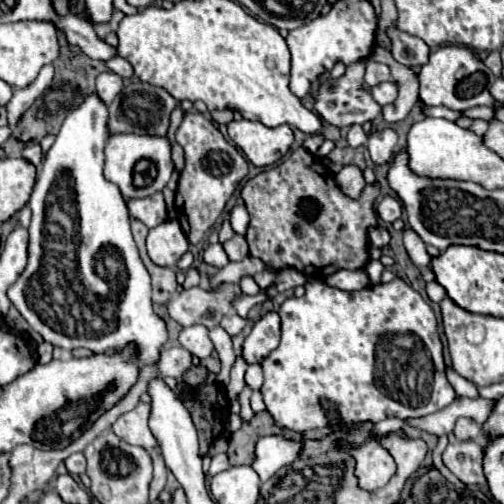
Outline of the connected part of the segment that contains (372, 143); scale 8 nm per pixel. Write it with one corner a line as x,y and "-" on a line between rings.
383,129
383,131
373,131
369,135
369,153
371,153
371,161
375,165
385,165
391,163
393,157
393,149
397,145
397,133
393,129

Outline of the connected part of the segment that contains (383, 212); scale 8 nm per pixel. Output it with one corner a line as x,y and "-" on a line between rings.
383,197
379,203
377,203
377,215
381,217
381,221
385,223
393,223
395,219
399,219
403,215
401,211
401,203
393,197

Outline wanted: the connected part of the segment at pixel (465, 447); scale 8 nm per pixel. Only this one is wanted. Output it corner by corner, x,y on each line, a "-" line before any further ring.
459,441
455,445
447,445
443,453
443,463
447,469
465,485
487,485
481,459
483,447
475,441

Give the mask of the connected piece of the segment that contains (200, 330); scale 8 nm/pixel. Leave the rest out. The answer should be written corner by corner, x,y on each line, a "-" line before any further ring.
203,325
185,327
179,333
179,343
199,359
209,357
209,353
213,351
213,343
209,339
209,329
203,327

